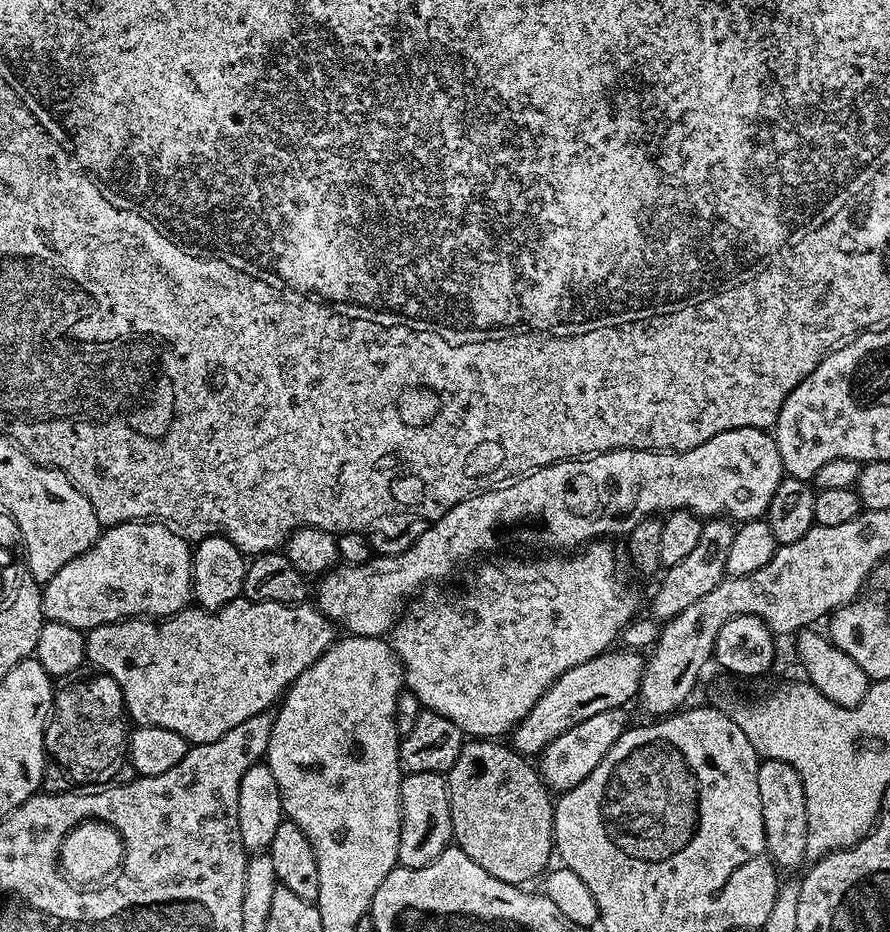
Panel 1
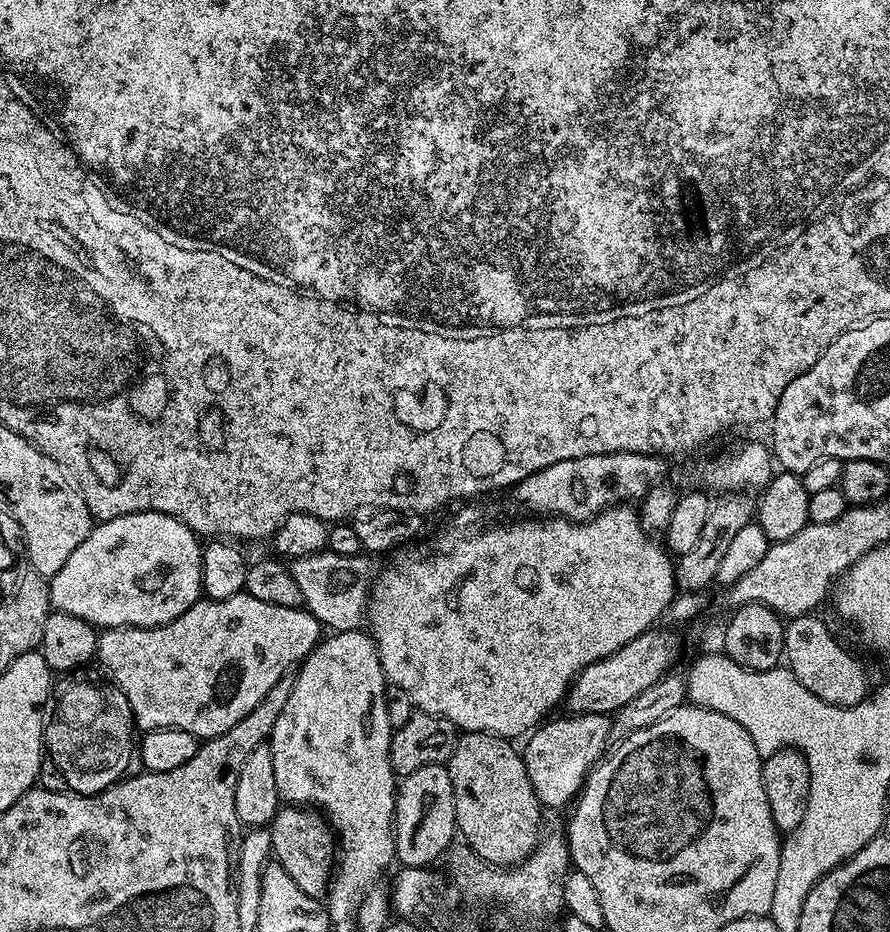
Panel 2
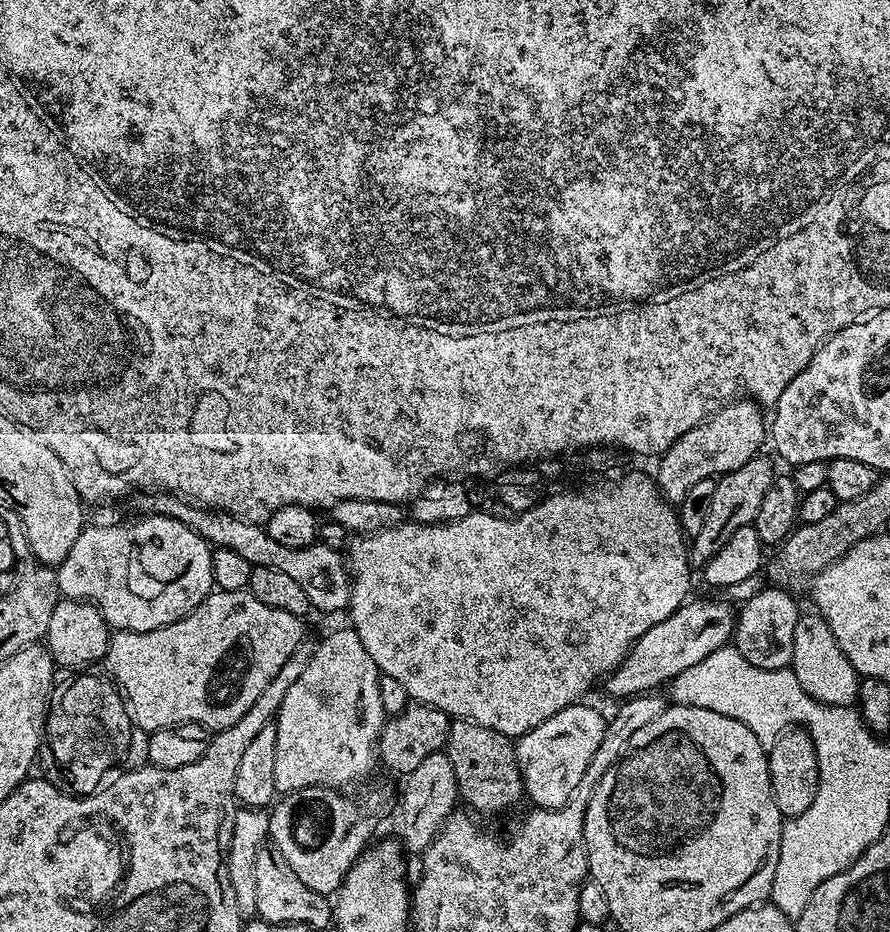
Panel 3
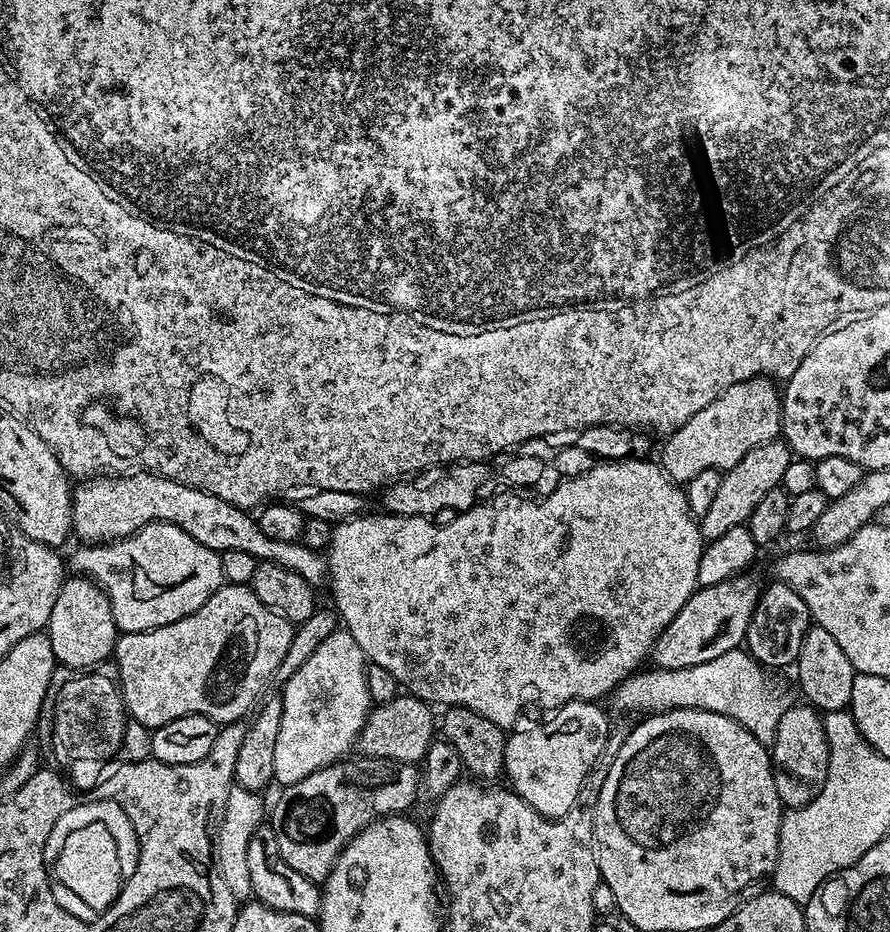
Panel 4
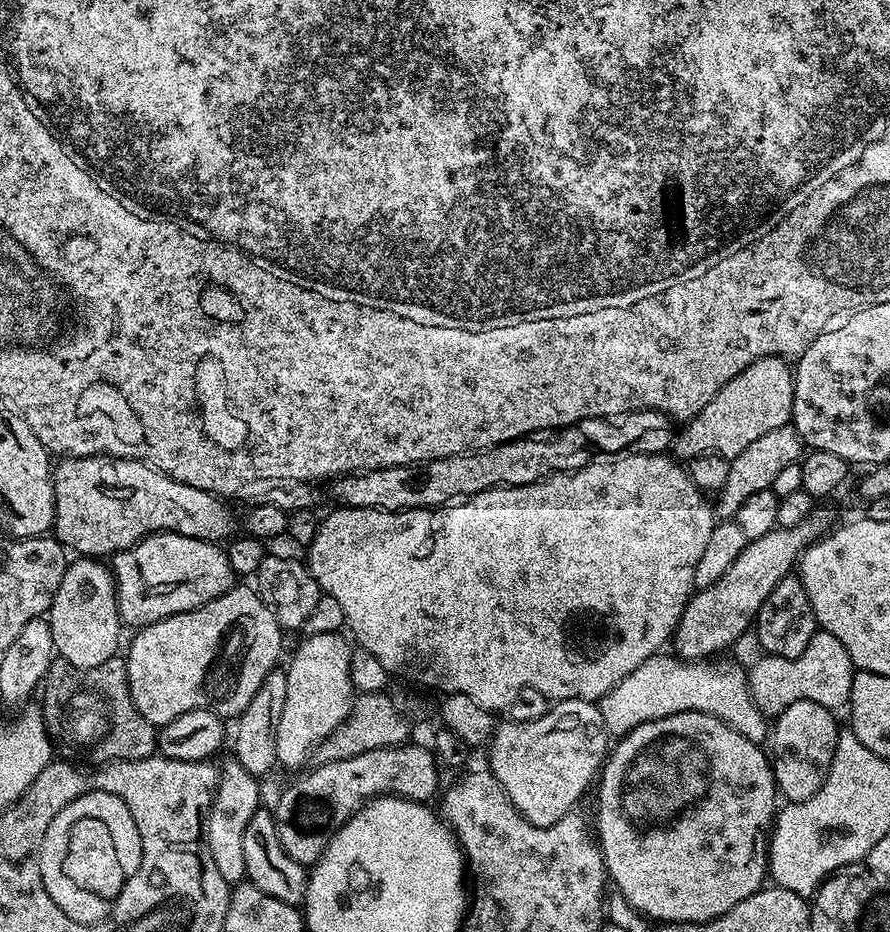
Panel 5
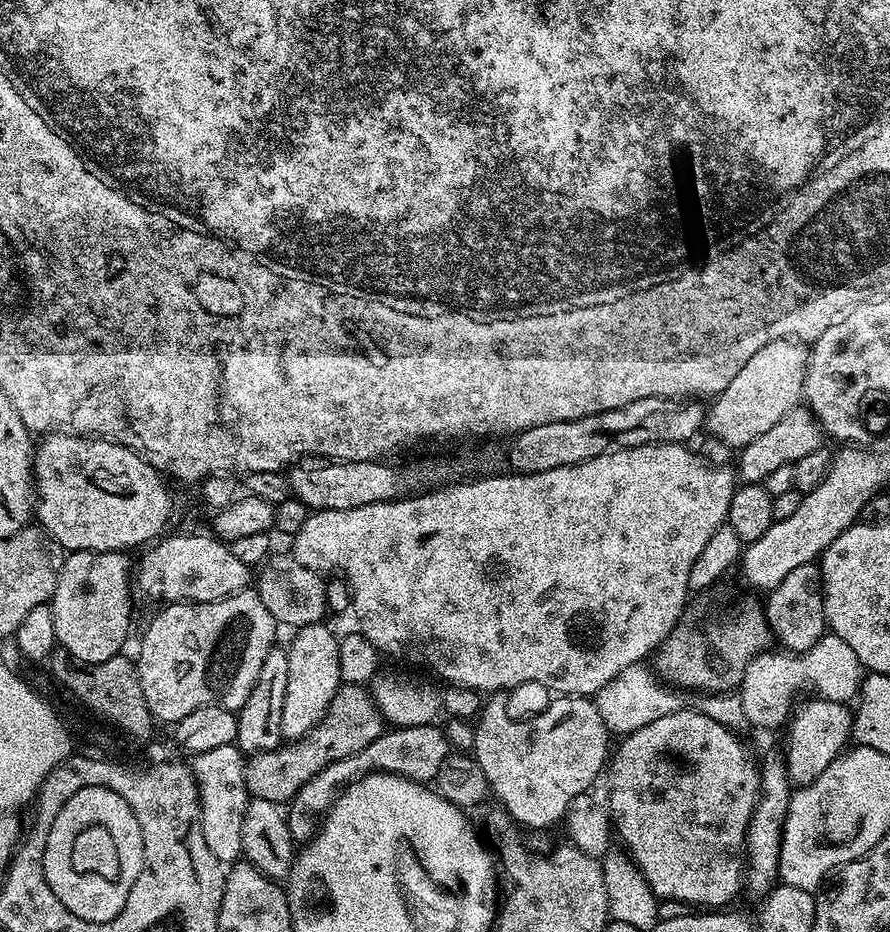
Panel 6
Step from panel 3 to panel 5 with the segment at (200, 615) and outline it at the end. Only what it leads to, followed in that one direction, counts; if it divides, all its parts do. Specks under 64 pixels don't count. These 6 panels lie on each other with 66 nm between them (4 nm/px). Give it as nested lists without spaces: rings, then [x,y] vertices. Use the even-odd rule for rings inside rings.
[[[233,586],[202,606],[148,624],[135,635],[126,652],[129,692],[139,714],[152,725],[163,726],[174,722],[178,714],[199,708],[208,708],[221,718],[239,717],[240,712],[250,706],[254,694],[258,694],[262,678],[277,667],[285,633],[255,587]]]

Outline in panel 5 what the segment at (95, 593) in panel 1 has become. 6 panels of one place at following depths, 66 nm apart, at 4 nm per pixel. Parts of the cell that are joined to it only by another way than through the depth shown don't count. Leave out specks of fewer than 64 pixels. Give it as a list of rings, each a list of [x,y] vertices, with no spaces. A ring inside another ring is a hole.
[[[153,532],[144,537],[135,548],[117,552],[110,560],[110,571],[116,581],[116,605],[121,621],[125,625],[133,624],[133,629],[145,628],[148,624],[174,614],[182,614],[218,598],[234,584],[234,573],[228,553],[219,543],[183,536],[177,532]]]

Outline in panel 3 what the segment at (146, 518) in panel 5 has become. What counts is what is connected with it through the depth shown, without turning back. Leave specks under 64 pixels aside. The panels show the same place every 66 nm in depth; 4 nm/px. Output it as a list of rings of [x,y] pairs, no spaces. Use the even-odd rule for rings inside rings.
[[[164,490],[157,491],[155,494],[144,494],[141,496],[144,496],[140,500],[141,513],[155,513],[157,516],[169,516],[170,518],[174,518],[178,522],[182,522],[190,530],[197,532],[203,540],[208,541],[209,545],[215,546],[216,548],[229,548],[238,554],[242,554],[242,558],[246,558],[246,562],[250,562],[253,568],[257,568],[258,566],[270,566],[274,570],[282,570],[282,574],[287,574],[289,578],[294,578],[294,582],[298,582],[298,586],[302,586],[309,605],[311,605],[315,611],[317,608],[320,612],[343,613],[345,609],[347,609],[348,603],[350,602],[350,594],[352,593],[352,578],[348,571],[345,557],[341,555],[337,549],[317,542],[305,548],[290,550],[290,546],[282,546],[279,542],[274,542],[274,538],[270,538],[267,527],[252,524],[249,520],[240,520],[228,512],[209,510],[203,506],[197,506],[195,503],[189,502],[179,495],[169,494]]]

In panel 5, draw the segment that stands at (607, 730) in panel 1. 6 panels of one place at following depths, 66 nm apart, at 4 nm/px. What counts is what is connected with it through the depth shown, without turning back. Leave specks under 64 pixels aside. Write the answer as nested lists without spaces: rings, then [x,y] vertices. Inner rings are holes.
[[[562,700],[551,707],[537,720],[499,725],[486,748],[487,767],[512,805],[536,828],[554,826],[579,805],[576,803],[591,784],[593,787],[610,751],[608,731],[593,701]]]

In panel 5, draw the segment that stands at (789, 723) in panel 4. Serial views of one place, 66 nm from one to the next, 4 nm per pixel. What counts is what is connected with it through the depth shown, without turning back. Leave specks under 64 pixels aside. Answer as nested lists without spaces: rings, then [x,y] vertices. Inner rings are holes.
[[[799,700],[786,706],[786,710],[775,717],[770,728],[770,763],[772,771],[776,773],[779,795],[785,801],[806,800],[824,785],[824,779],[828,777],[828,767],[834,758],[836,740],[841,733],[832,716],[835,716],[833,709],[818,706],[818,702]]]

